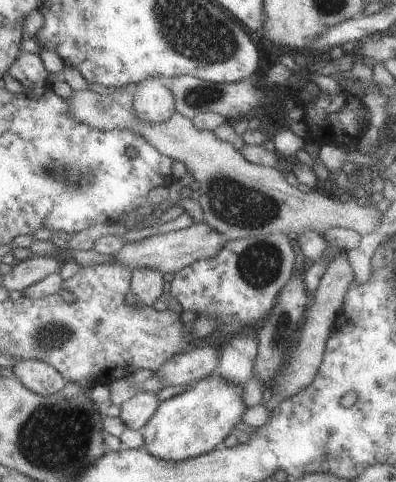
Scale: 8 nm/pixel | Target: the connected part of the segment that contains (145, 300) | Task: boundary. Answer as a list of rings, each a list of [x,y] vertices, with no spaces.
[[[135,268],[131,277],[131,292],[137,297],[138,306],[153,306],[154,302],[164,296],[164,274],[161,271],[148,268]]]

